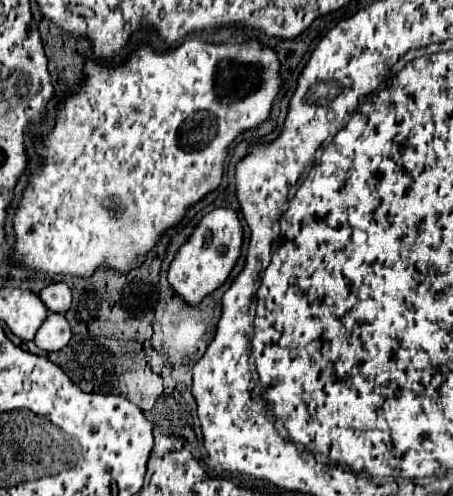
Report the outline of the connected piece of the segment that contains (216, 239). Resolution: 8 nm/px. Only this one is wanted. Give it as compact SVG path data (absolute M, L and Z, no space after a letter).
M218 208L206 214L198 228L192 232L190 240L176 254L168 270L168 282L186 302L202 302L204 296L212 294L228 280L232 268L236 266L242 254L242 238L242 224L234 210Z

